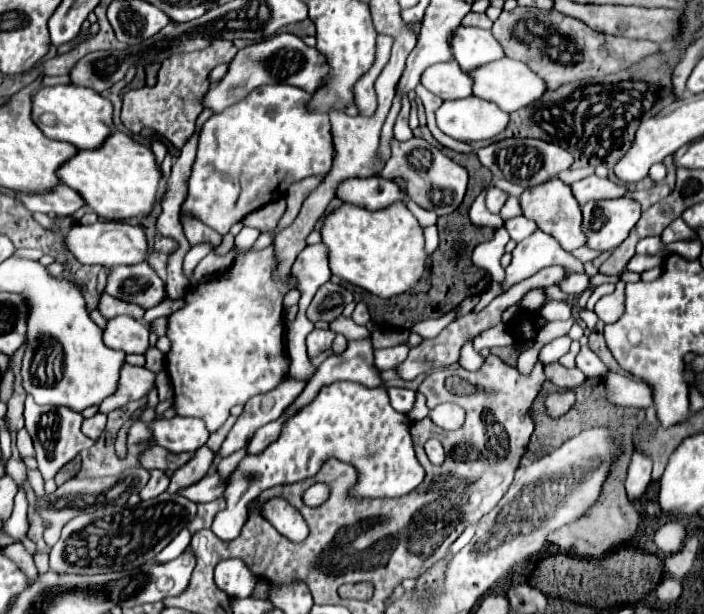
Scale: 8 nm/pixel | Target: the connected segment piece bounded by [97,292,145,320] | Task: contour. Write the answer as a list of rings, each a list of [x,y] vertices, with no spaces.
[[[101,294],[101,298],[99,298],[99,312],[105,316],[105,318],[115,318],[115,316],[119,316],[119,314],[127,314],[127,316],[131,316],[131,318],[141,318],[143,316],[143,308],[141,306],[135,306],[135,304],[129,304],[129,302],[123,302],[123,300],[119,300],[119,298],[113,298],[113,296],[109,296],[109,294]]]

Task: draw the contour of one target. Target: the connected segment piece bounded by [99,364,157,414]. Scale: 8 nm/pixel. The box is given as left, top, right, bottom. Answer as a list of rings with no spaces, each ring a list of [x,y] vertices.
[[[125,364],[121,368],[121,380],[119,380],[117,392],[99,406],[99,412],[109,414],[111,410],[121,408],[131,400],[141,400],[155,388],[155,380],[157,376],[151,370]]]

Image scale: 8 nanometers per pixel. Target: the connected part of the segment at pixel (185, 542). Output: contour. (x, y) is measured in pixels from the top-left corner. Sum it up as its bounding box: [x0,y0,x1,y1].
[155,526,191,562]

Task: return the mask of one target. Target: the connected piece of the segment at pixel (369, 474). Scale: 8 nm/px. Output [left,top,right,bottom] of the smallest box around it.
[211,382,425,540]

